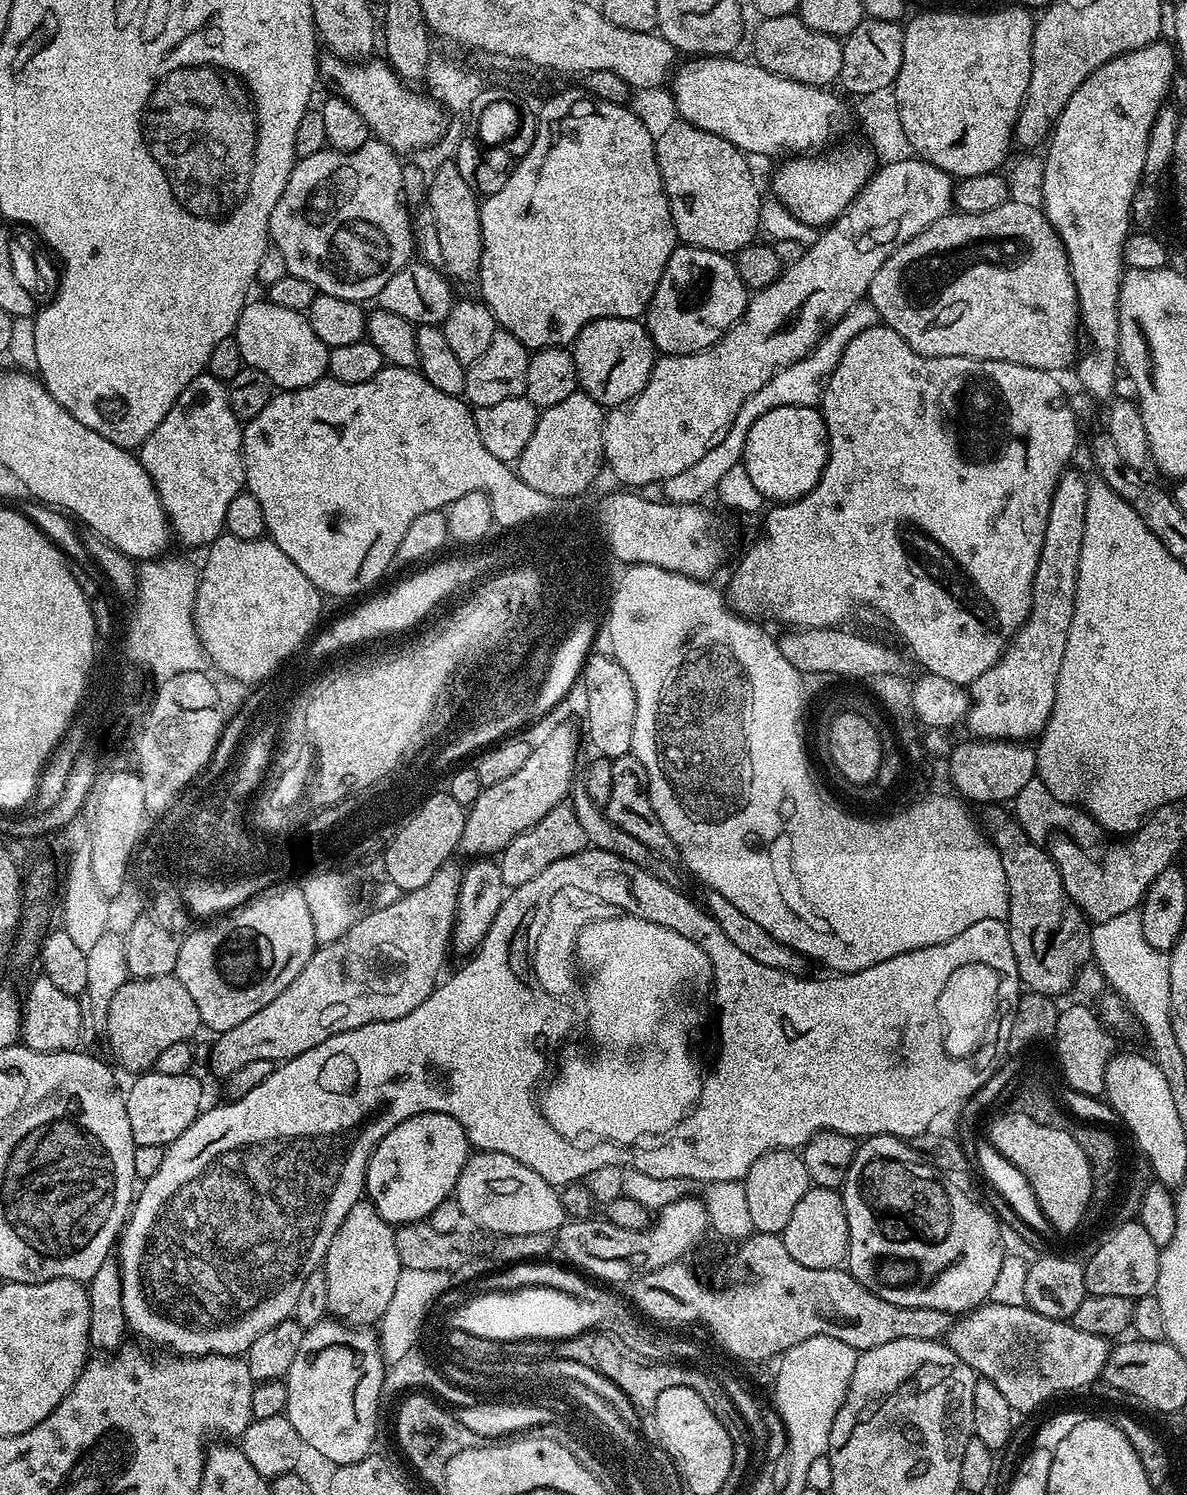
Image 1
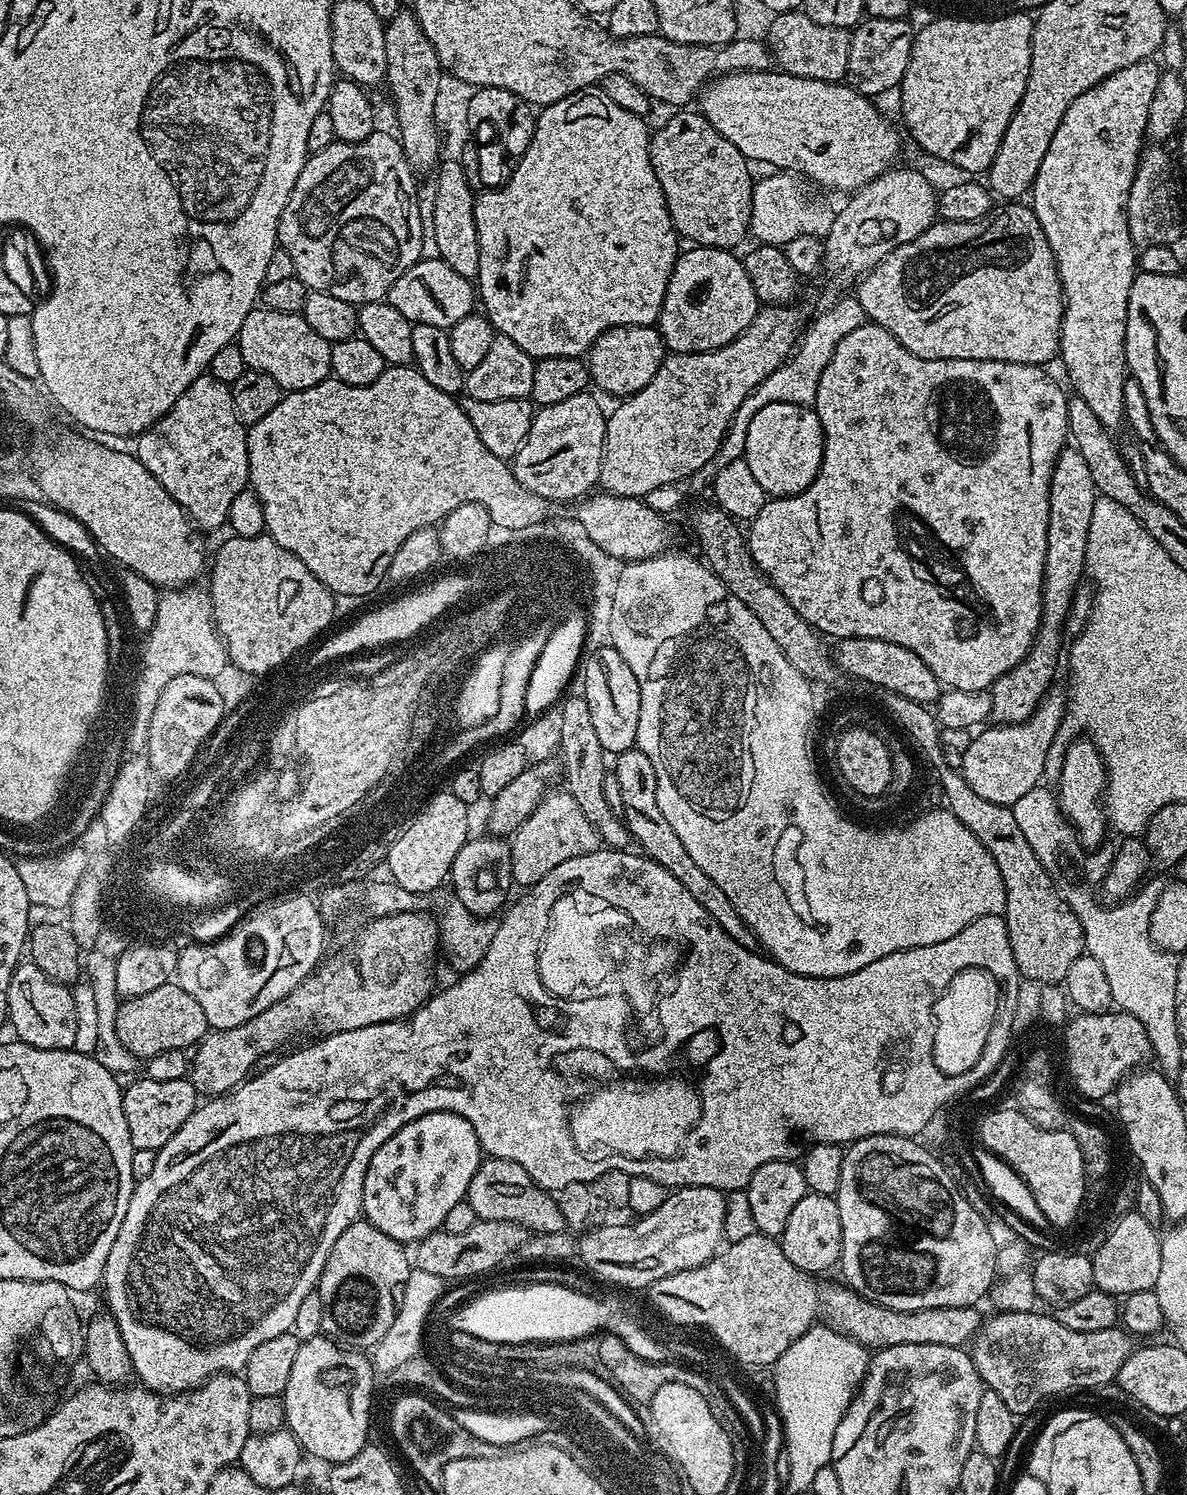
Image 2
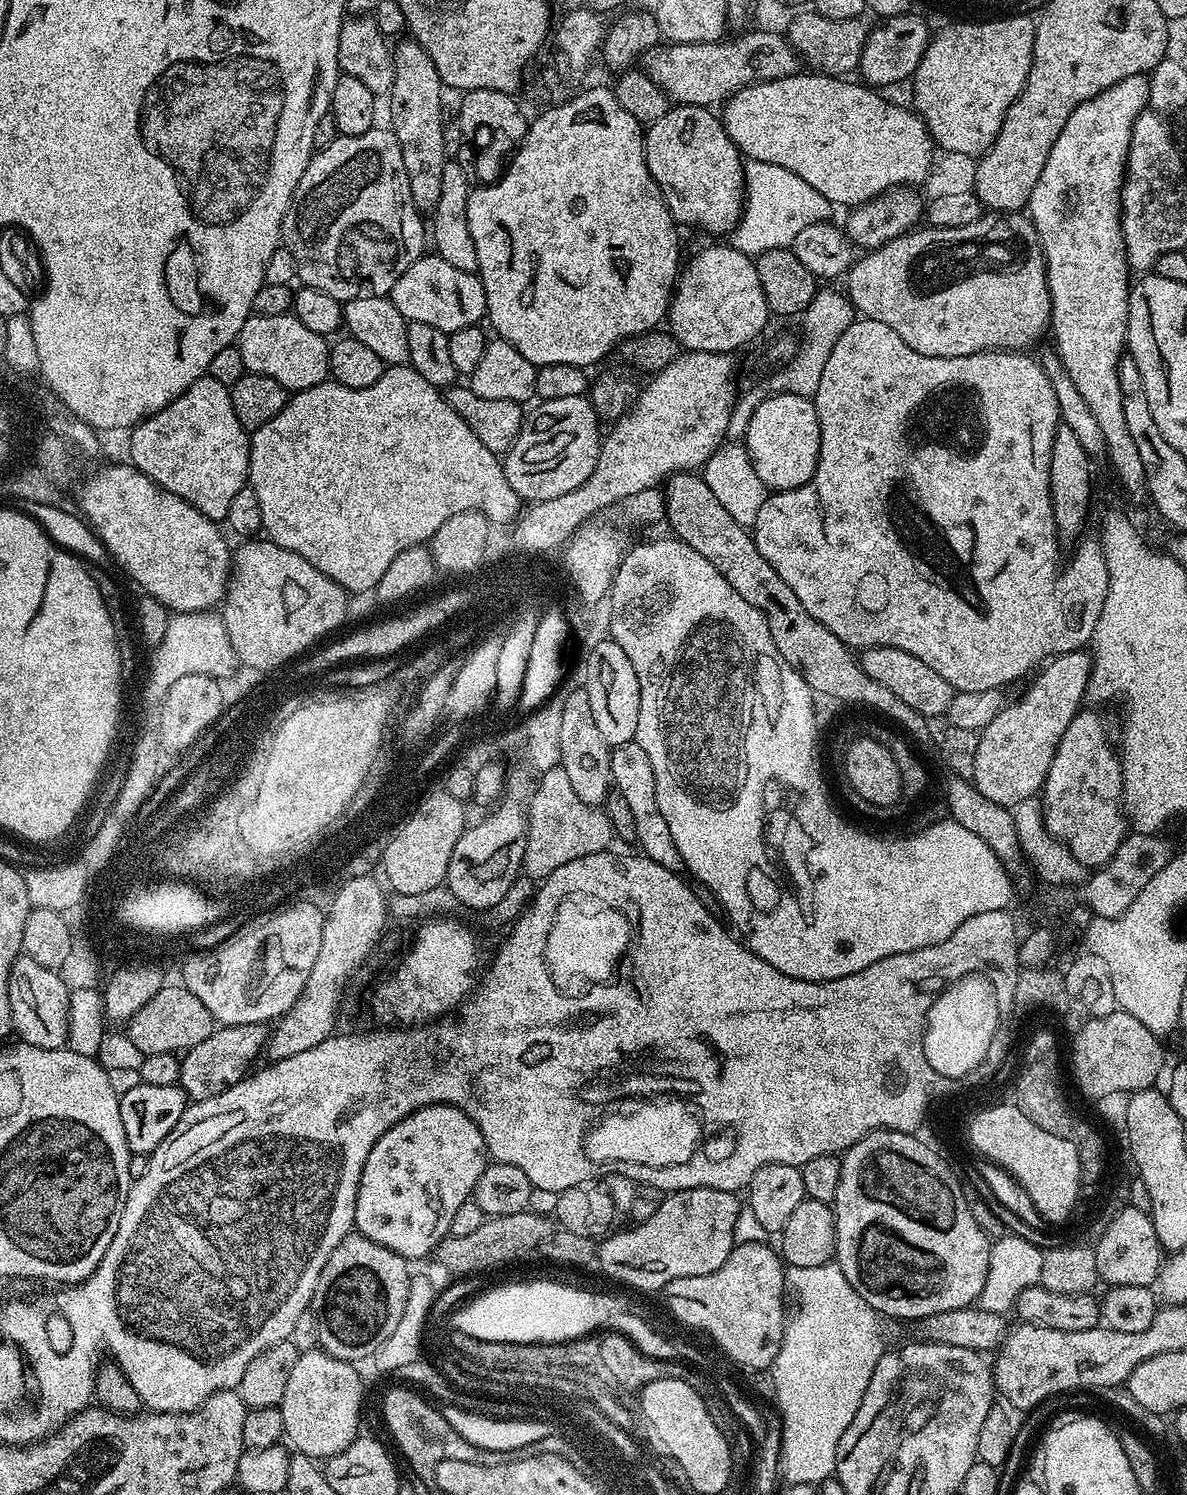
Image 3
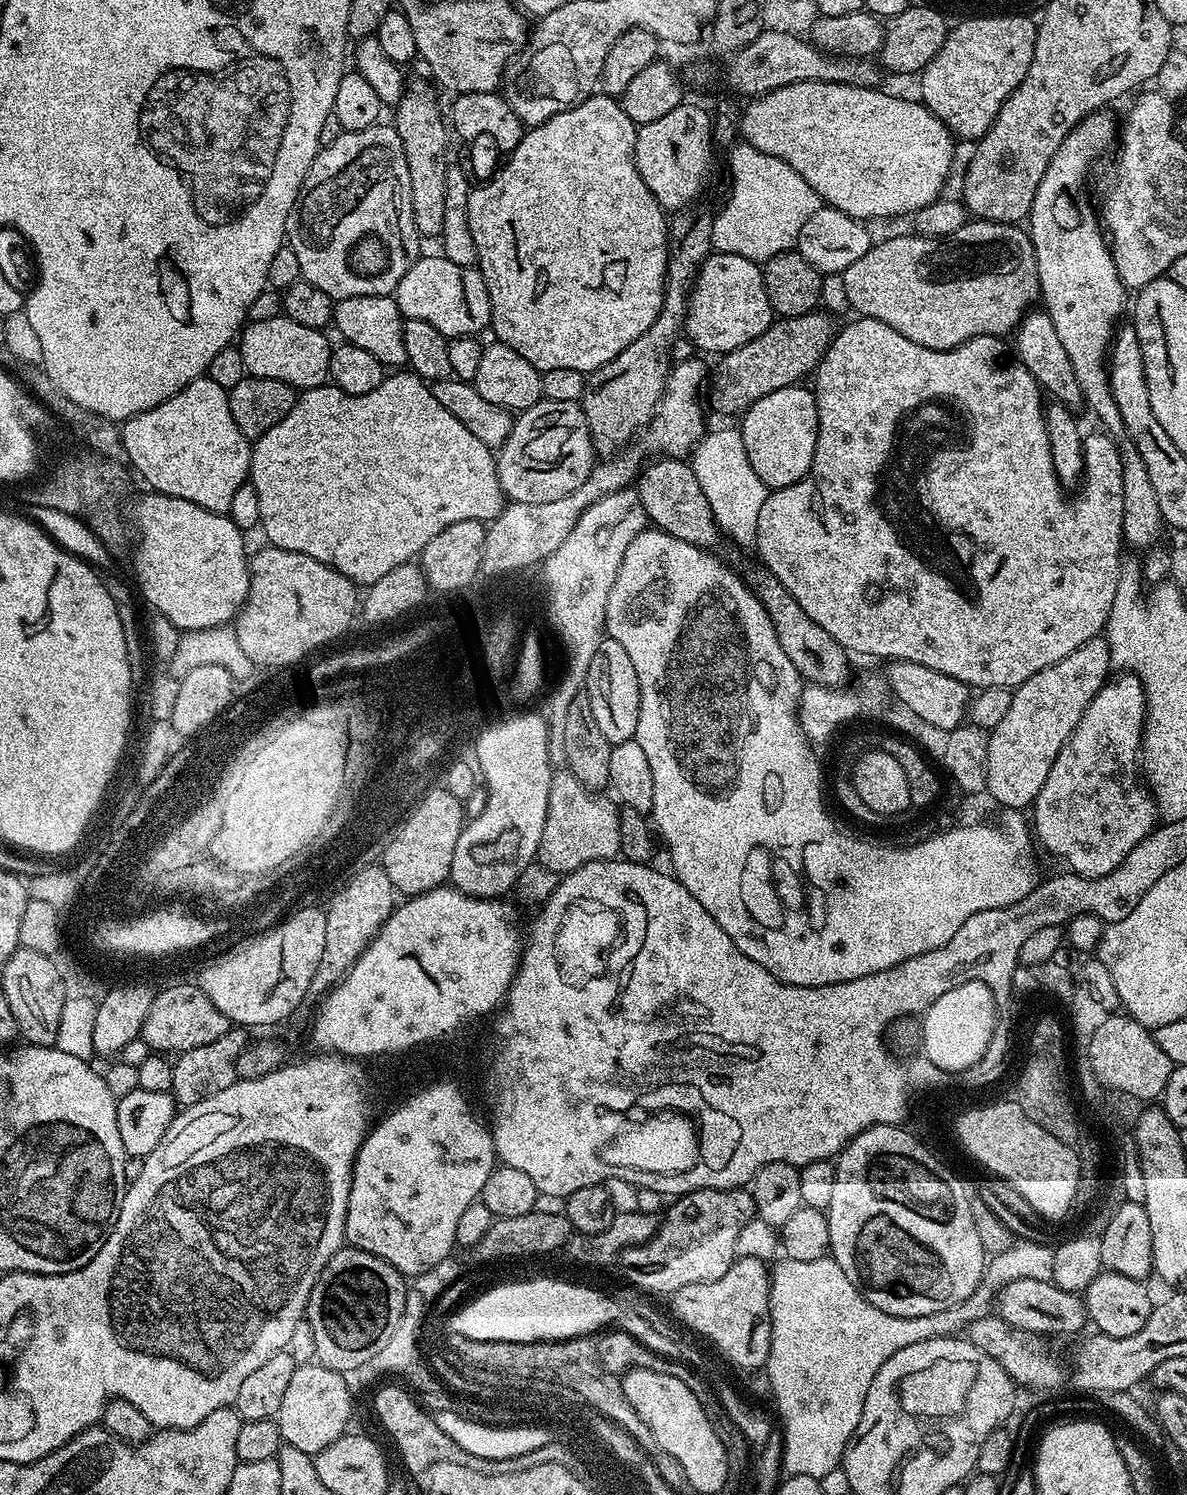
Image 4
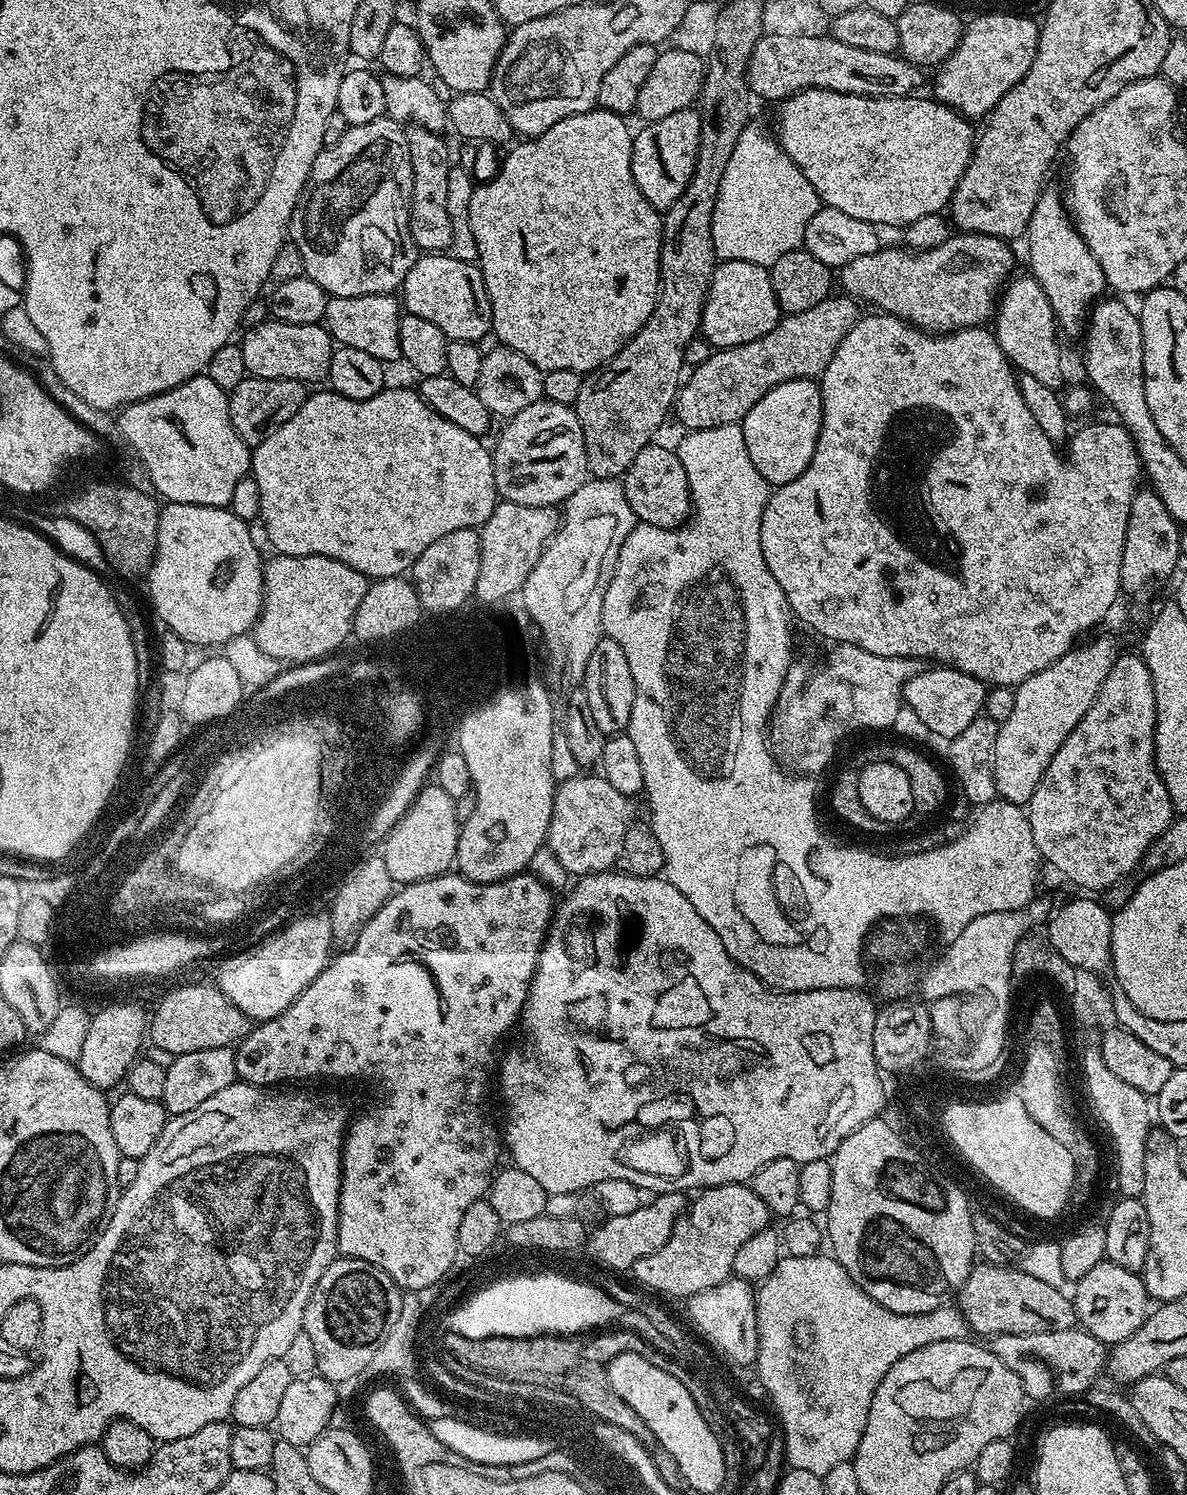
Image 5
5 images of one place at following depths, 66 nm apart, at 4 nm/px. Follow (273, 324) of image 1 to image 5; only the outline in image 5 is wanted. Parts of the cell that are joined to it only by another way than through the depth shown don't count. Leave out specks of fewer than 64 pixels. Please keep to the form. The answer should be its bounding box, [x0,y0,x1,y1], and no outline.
[239,318,334,386]

